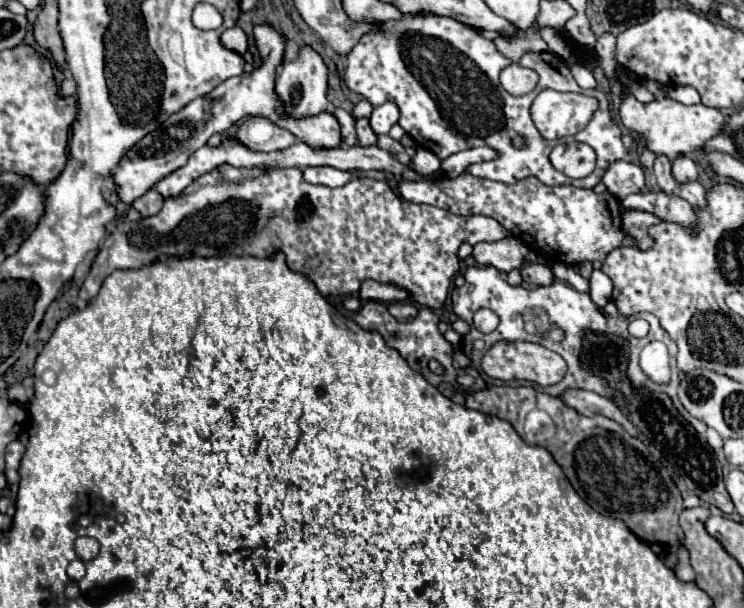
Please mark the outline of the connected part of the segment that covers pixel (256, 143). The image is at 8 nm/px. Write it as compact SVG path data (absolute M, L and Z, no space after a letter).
M250 117L246 119L234 137L238 143L248 147L250 151L280 151L296 143L296 137L290 135L290 131L280 129L276 123L264 119L264 117Z

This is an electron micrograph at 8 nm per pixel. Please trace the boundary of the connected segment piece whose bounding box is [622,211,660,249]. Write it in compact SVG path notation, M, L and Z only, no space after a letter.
M626 211L622 213L622 227L628 235L632 235L638 241L640 249L648 249L652 247L652 239L646 237L646 229L654 223L658 223L660 219L654 215L646 215L644 211Z

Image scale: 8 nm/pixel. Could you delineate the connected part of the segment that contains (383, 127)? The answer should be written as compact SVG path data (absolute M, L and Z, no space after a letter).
M384 103L380 107L374 107L370 127L376 135L386 135L396 121L398 121L398 107L394 107L394 103Z

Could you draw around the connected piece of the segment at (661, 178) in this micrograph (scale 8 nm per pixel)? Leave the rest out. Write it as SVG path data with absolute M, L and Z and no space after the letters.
M658 155L658 157L656 157L654 177L656 177L658 187L660 187L664 193L668 193L668 195L678 193L678 183L676 183L676 179L672 177L672 171L670 171L670 161L668 161L664 155Z

